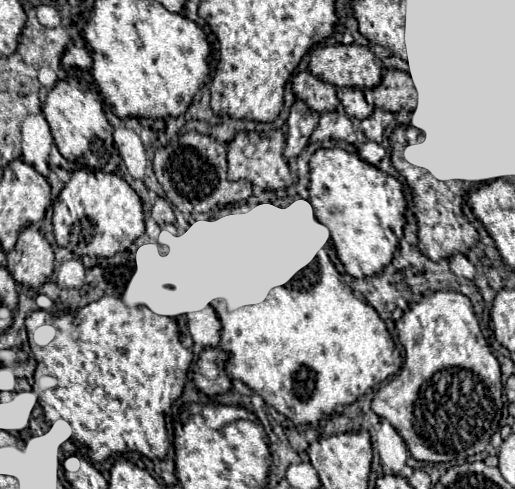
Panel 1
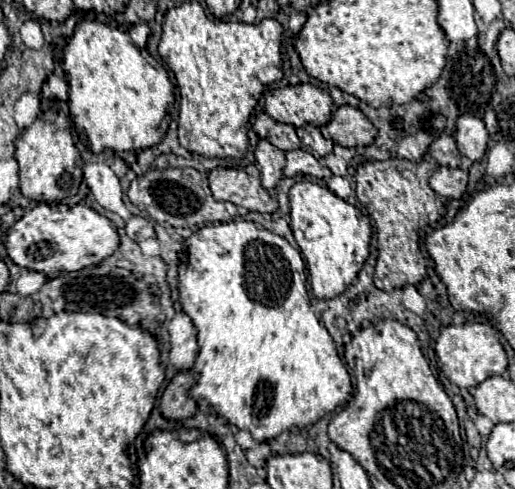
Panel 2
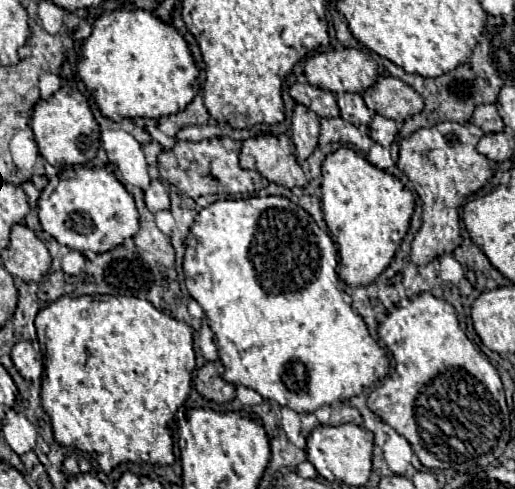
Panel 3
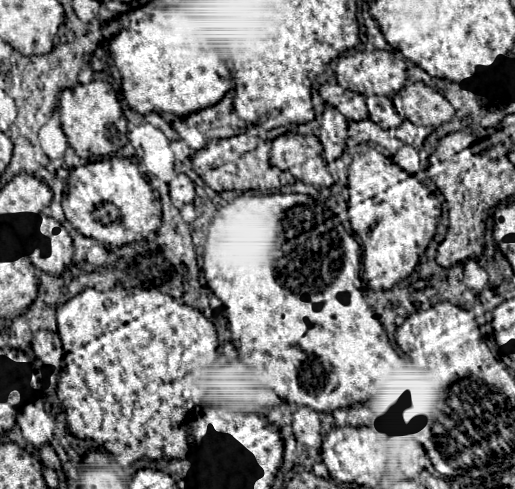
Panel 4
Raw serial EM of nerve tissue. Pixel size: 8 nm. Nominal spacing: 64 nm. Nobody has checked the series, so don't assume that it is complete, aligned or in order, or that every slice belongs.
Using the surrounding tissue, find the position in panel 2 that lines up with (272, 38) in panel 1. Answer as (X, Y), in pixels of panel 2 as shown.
(228, 81)

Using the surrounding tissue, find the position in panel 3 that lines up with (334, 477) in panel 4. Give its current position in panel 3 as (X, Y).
(320, 476)

